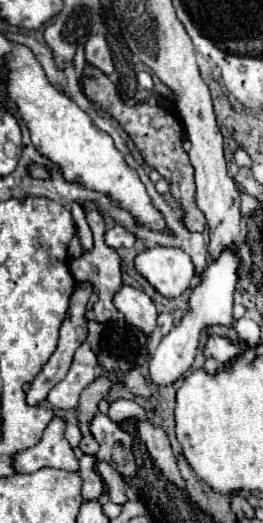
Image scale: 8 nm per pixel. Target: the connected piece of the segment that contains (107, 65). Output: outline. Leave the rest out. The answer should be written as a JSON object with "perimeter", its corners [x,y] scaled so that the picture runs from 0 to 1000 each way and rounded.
{"perimeter":[[[361,65],[354,73],[338,73],[338,80],[323,84],[323,111],[331,111],[331,119],[346,119],[361,130],[392,134],[399,141],[422,141],[437,134],[430,111],[422,111],[422,99],[407,92],[392,65]]]}

